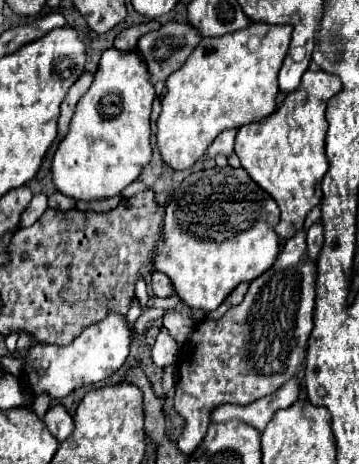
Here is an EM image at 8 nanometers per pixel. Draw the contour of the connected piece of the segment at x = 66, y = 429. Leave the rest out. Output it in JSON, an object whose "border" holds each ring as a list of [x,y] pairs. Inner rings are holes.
{"border":[[[57,402],[57,404],[53,404],[47,412],[45,412],[45,424],[47,424],[47,428],[51,430],[51,434],[59,440],[59,442],[63,442],[65,438],[69,438],[71,434],[73,434],[73,430],[75,430],[75,422],[73,422],[73,418],[71,418],[71,414],[67,412],[67,408],[61,404],[61,402]]]}

